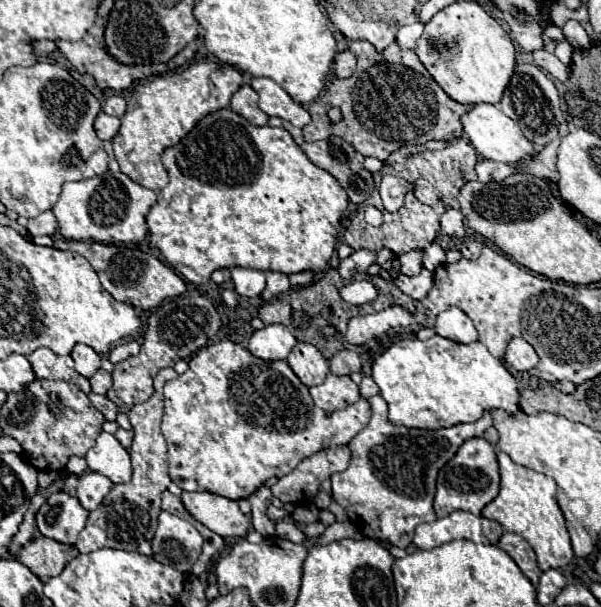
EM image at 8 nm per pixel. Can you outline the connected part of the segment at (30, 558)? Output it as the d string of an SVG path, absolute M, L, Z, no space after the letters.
M36 537L22 547L20 561L42 581L56 577L80 551L74 545L64 545L48 537Z

